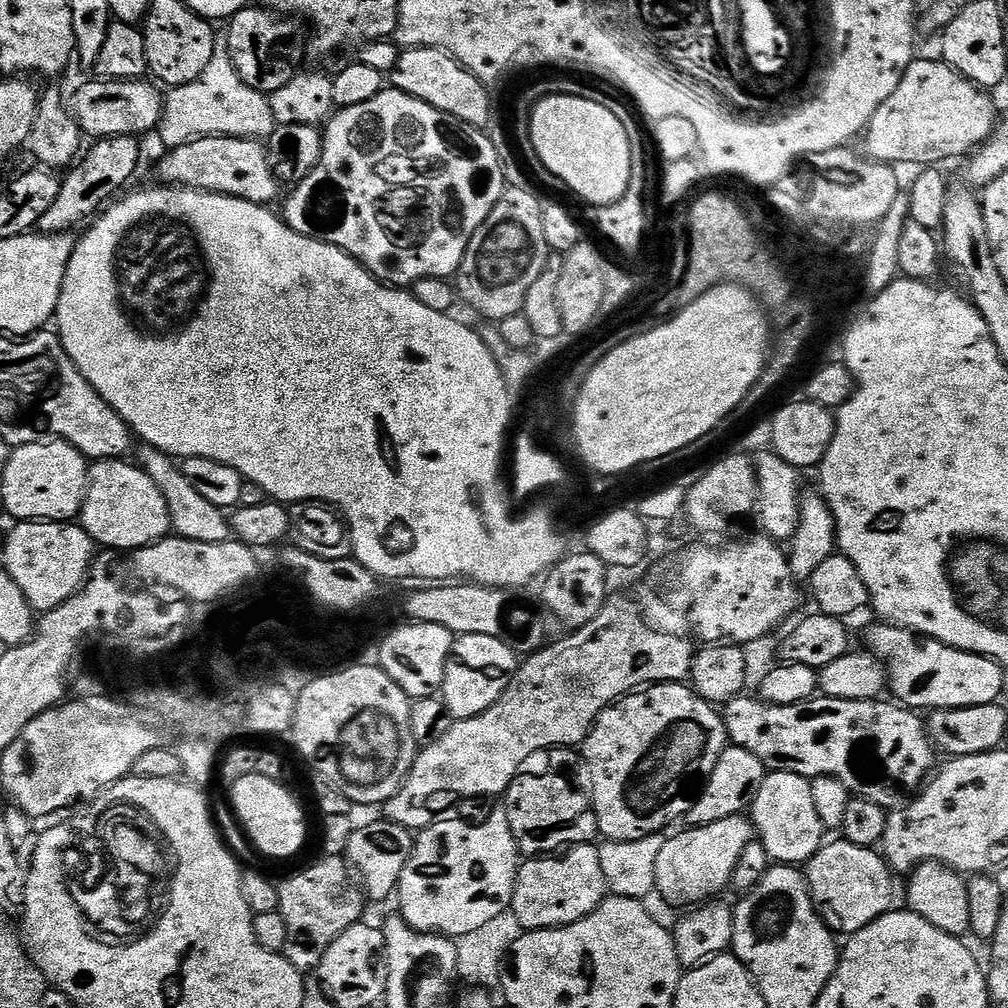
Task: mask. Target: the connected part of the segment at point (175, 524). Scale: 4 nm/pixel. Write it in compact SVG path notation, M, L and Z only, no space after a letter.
M141 443L134 452L138 467L144 471L158 486L162 498L166 498L166 506L172 523L171 531L175 535L194 542L226 542L230 539L230 520L225 509L214 506L207 498L202 498L194 486L190 486L190 478L186 478L183 467L167 452L158 450L153 444Z

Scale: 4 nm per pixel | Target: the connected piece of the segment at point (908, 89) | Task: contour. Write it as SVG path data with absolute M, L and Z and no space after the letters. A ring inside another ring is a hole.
M913 59L912 64L902 74L902 82L898 82L898 90L874 110L874 118L870 118L866 131L863 133L863 151L871 159L889 166L900 164L920 164L916 166L940 166L943 160L952 160L955 156L967 157L969 153L985 144L988 137L996 131L998 115L992 100L985 89L972 84L965 76L960 75L944 63L943 59Z

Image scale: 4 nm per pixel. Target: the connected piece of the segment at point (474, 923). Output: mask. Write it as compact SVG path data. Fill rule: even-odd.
M495 804L490 816L480 824L442 820L428 828L426 826L419 833L421 836L415 837L412 857L406 862L398 885L398 912L410 927L417 928L420 932L435 932L441 936L459 938L470 934L470 930L479 930L481 926L486 926L486 922L498 918L498 914L511 909L516 872L520 869L522 857L517 849L504 804Z

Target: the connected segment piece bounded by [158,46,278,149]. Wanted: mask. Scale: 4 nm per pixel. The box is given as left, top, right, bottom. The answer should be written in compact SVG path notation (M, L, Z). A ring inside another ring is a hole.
M217 47L210 66L194 82L172 88L164 96L164 113L160 115L158 135L165 149L186 146L186 142L203 136L230 138L267 138L278 127L269 97L254 90L238 78L227 47Z

